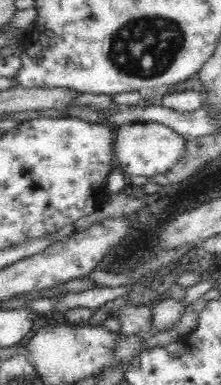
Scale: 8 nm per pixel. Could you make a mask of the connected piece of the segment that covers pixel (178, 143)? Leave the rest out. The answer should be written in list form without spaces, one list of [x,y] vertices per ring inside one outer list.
[[[129,123],[116,127],[116,140],[113,142],[115,164],[124,174],[136,174],[152,178],[164,174],[174,166],[184,154],[186,141],[174,130],[156,123]]]

